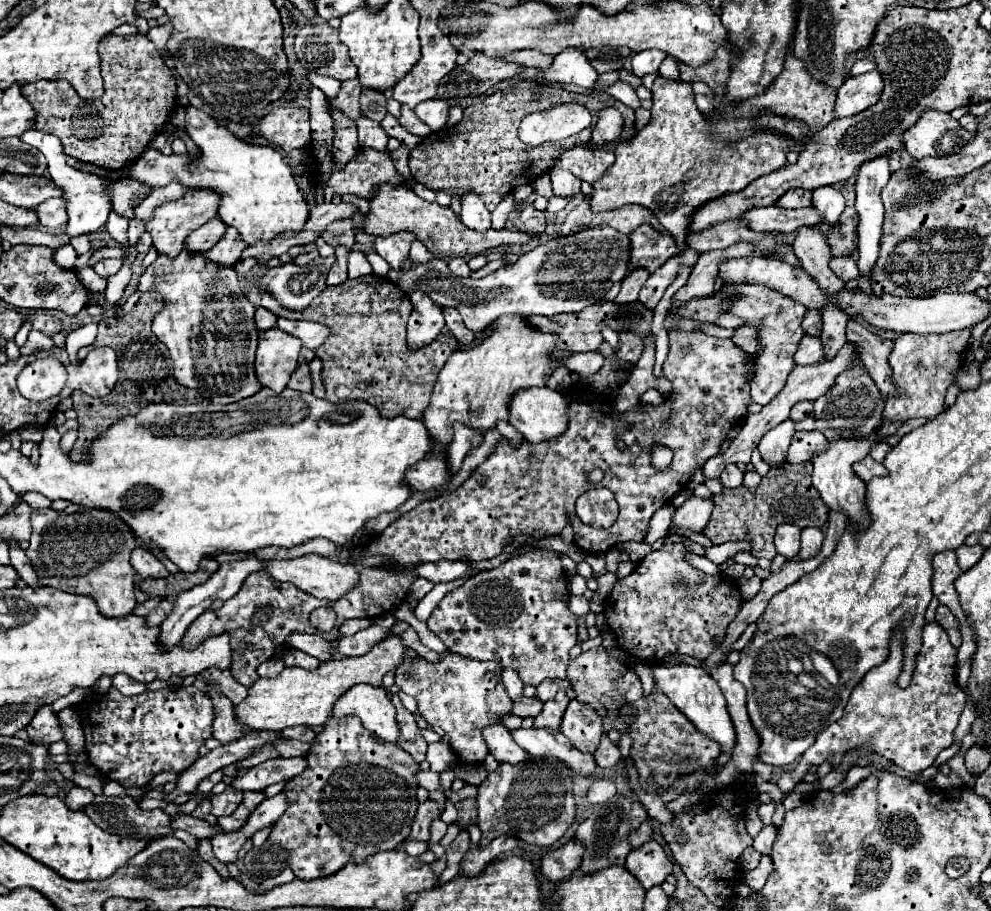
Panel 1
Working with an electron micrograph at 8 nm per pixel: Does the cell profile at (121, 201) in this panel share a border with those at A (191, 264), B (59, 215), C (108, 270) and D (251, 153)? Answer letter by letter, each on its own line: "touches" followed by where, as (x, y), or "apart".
A: apart
B: apart
C: apart
D: touches (141, 181)

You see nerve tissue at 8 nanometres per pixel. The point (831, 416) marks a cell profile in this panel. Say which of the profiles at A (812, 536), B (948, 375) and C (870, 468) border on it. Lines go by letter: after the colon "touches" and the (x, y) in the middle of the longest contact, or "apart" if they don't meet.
A: apart
B: touches (882, 411)
C: apart

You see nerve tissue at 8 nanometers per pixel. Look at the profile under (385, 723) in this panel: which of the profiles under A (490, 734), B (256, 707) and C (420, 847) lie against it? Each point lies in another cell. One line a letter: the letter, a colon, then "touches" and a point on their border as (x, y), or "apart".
A: apart
B: touches (349, 690)
C: apart

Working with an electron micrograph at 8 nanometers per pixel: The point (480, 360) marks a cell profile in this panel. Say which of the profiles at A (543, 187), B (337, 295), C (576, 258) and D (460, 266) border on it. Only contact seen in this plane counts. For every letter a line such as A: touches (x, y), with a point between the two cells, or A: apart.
A: apart
B: touches (435, 383)
C: touches (504, 315)
D: apart

